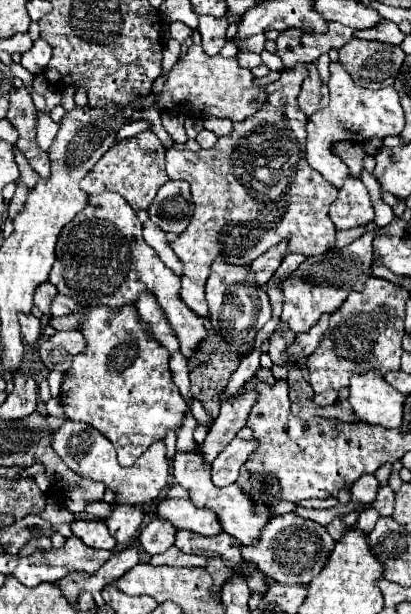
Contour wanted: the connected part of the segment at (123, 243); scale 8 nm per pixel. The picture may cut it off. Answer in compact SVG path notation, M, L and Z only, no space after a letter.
M118 193L90 195L88 205L64 225L56 243L56 263L50 273L50 283L58 293L72 297L82 309L102 305L122 309L126 305L136 305L138 297L148 291L164 309L184 357L192 357L198 343L206 337L204 321L176 297L180 277L172 273L144 241L140 219Z

